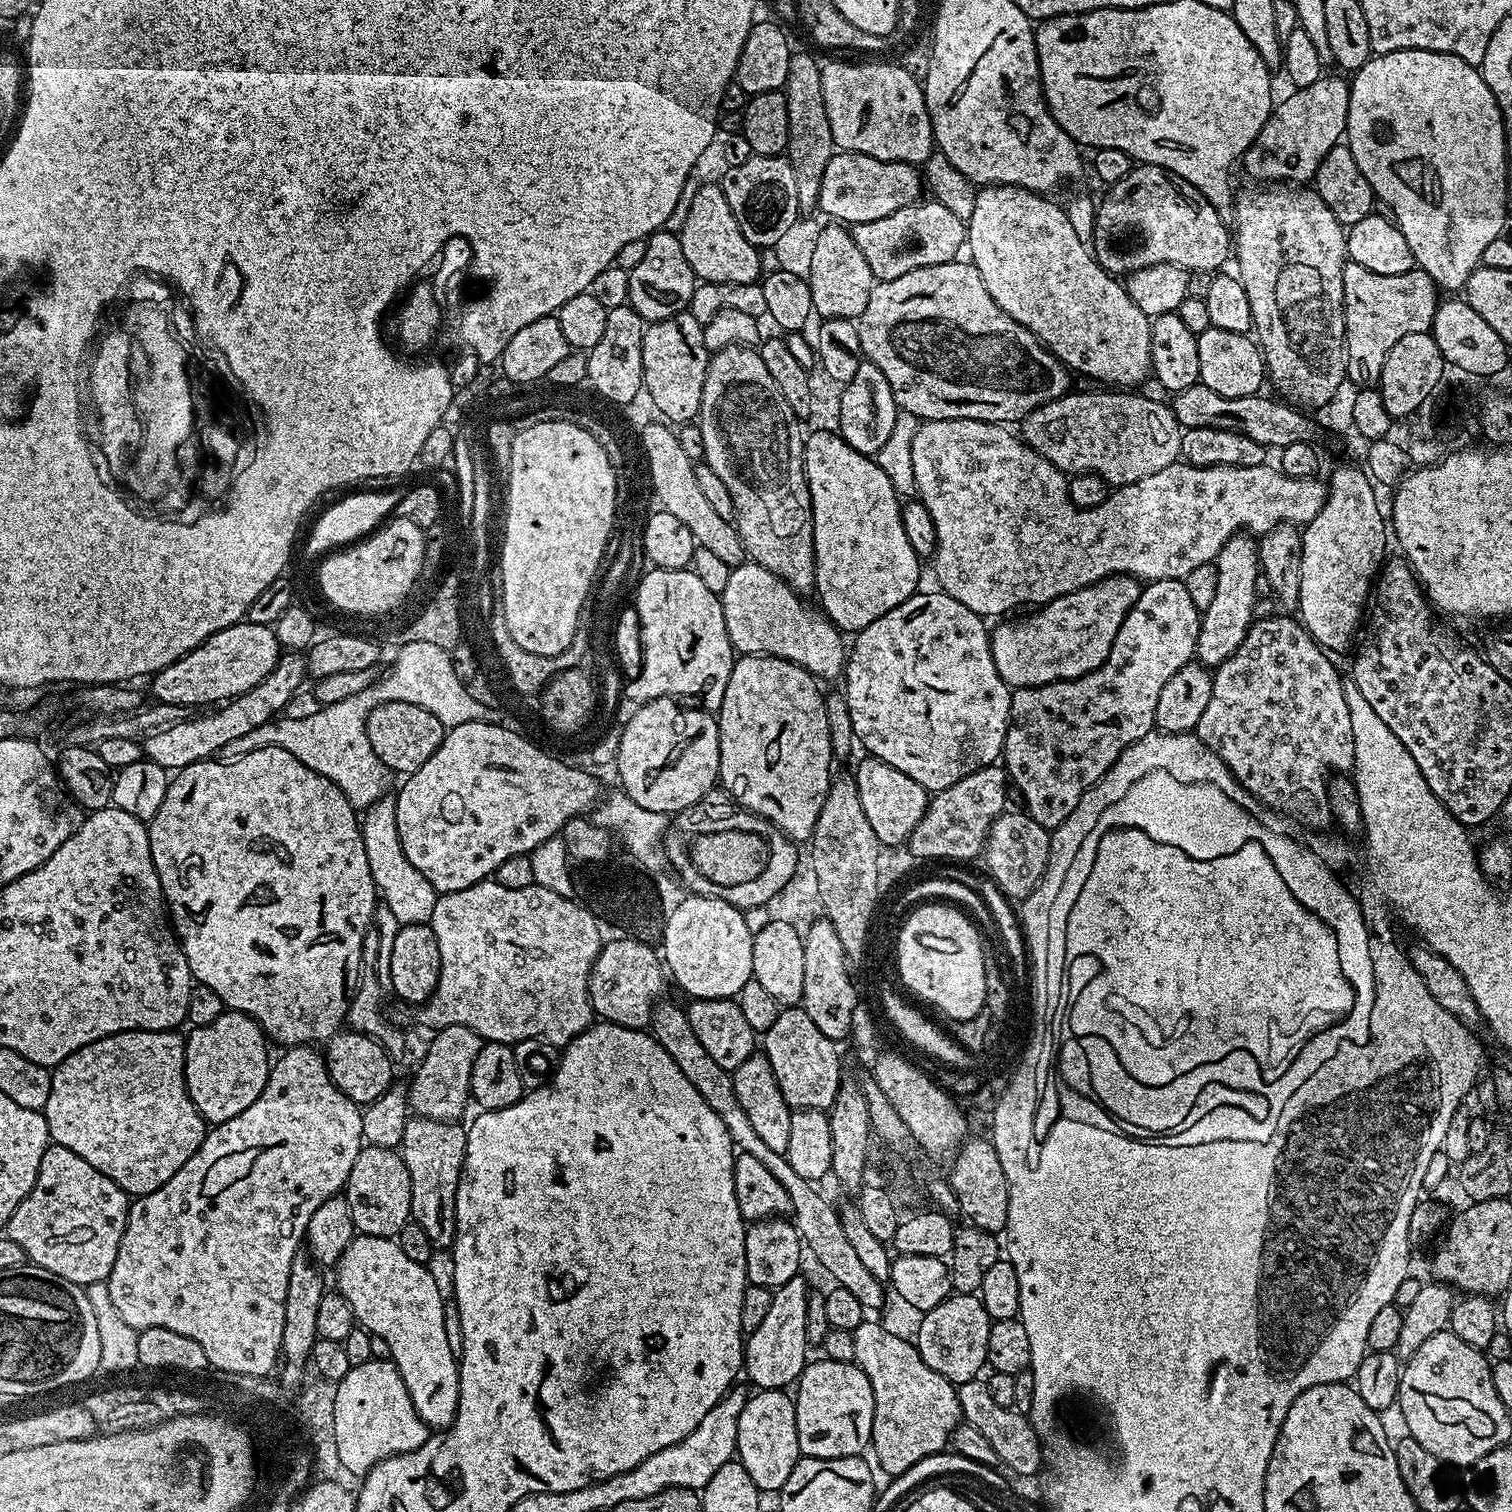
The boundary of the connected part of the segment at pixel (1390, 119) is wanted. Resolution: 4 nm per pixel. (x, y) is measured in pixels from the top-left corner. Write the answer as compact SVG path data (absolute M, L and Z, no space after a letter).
M1398 50L1381 56L1373 55L1351 77L1350 119L1346 129L1346 143L1358 162L1358 170L1366 174L1370 182L1372 195L1394 210L1397 226L1406 234L1406 243L1410 245L1410 254L1414 254L1418 267L1436 284L1437 289L1459 293L1476 268L1481 267L1482 250L1489 242L1494 242L1505 231L1504 219L1508 216L1508 148L1509 141L1504 138L1504 116L1498 102L1486 86L1483 75L1473 65L1449 52L1431 52L1430 50Z

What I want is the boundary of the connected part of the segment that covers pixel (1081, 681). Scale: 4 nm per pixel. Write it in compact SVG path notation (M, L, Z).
M1154 580L1145 583L1140 589L1138 602L1134 602L1134 606L1126 614L1126 618L1114 638L1114 646L1110 646L1110 654L1106 658L1106 662L1102 662L1102 666L1098 666L1092 672L1087 672L1084 676L1079 676L1073 680L1055 680L1049 684L1043 684L1043 686L1017 688L1012 692L1012 719L1008 721L1008 733L1004 739L1002 764L1007 771L1009 781L1014 785L1015 791L1017 788L1020 791L1021 798L1024 799L1023 811L1027 812L1030 818L1034 818L1034 822L1038 822L1038 826L1055 830L1072 813L1074 806L1078 806L1078 802L1087 788L1096 785L1106 774L1106 770L1110 770L1114 766L1116 759L1131 744L1138 742L1145 734L1153 731L1156 722L1154 710L1158 706L1158 694L1162 694L1162 686L1166 686L1166 682L1170 682L1173 674L1182 670L1182 666L1189 664L1196 655L1201 615L1201 609L1194 606L1183 580Z

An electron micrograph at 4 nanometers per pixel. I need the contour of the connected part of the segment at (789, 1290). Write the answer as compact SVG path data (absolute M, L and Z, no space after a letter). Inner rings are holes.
M800 1274L790 1278L790 1282L786 1282L782 1287L775 1289L765 1320L758 1325L758 1330L754 1330L747 1337L744 1346L743 1371L746 1376L748 1372L749 1378L756 1383L757 1389L787 1389L799 1381L804 1372L804 1365L809 1363L810 1345L806 1334L806 1306L809 1291L810 1285Z

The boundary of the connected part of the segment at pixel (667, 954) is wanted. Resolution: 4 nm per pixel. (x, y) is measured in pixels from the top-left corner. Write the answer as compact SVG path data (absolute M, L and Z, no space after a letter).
M688 894L682 906L666 917L664 922L664 939L662 941L662 960L666 965L666 972L669 977L676 979L676 984L682 991L688 995L688 998L697 1000L730 1000L740 995L742 986L746 986L746 982L752 979L752 963L754 962L754 946L752 945L752 937L754 932L747 925L747 915L741 909L736 908L730 902L722 902L722 898L710 898L706 894L694 896L696 894Z

